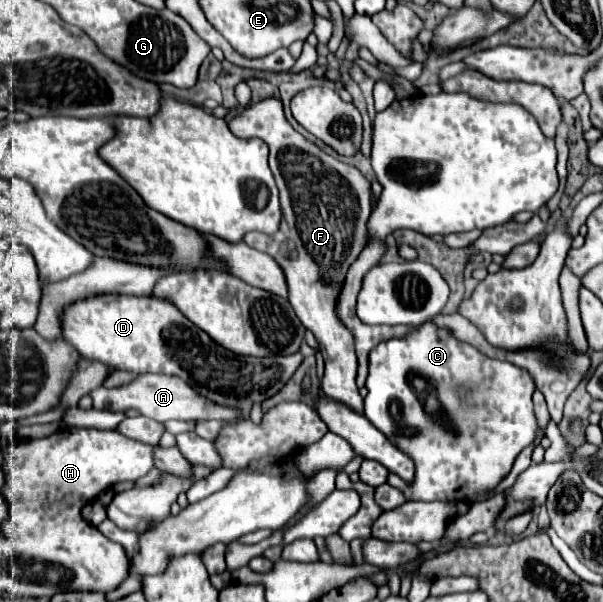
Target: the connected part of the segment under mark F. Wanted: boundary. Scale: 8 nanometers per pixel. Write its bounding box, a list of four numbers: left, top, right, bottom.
[229,98,371,414]

